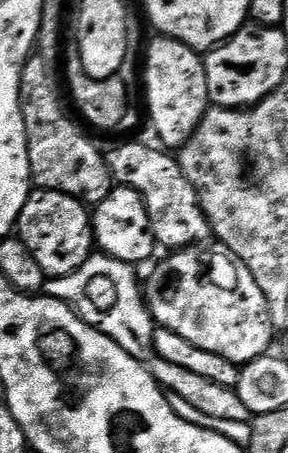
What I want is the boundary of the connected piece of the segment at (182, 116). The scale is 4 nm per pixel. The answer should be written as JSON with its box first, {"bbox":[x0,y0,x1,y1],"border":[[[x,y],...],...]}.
{"bbox":[143,36,209,148],"border":[[[155,36],[147,46],[147,71],[144,72],[143,78],[147,81],[147,110],[151,113],[151,126],[160,138],[158,141],[167,148],[184,146],[209,109],[209,88],[205,84],[205,68],[200,51],[172,38]]]}

